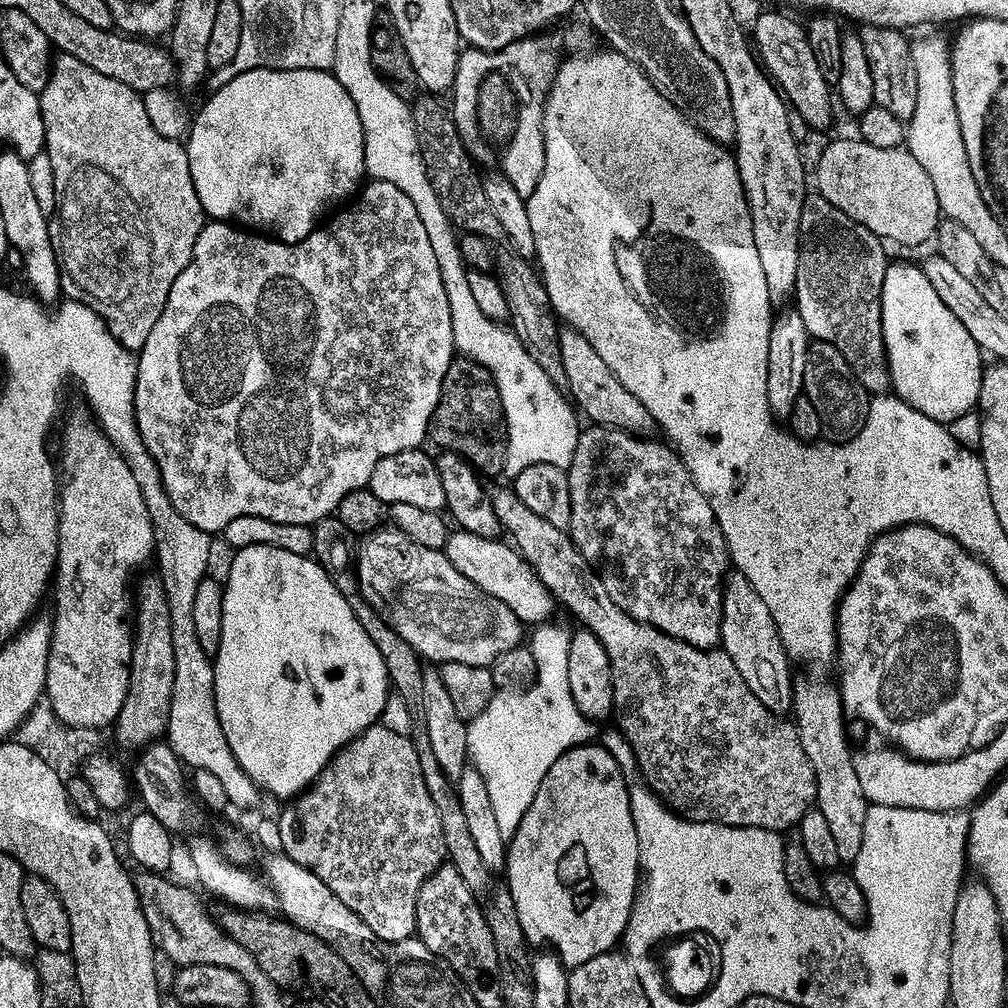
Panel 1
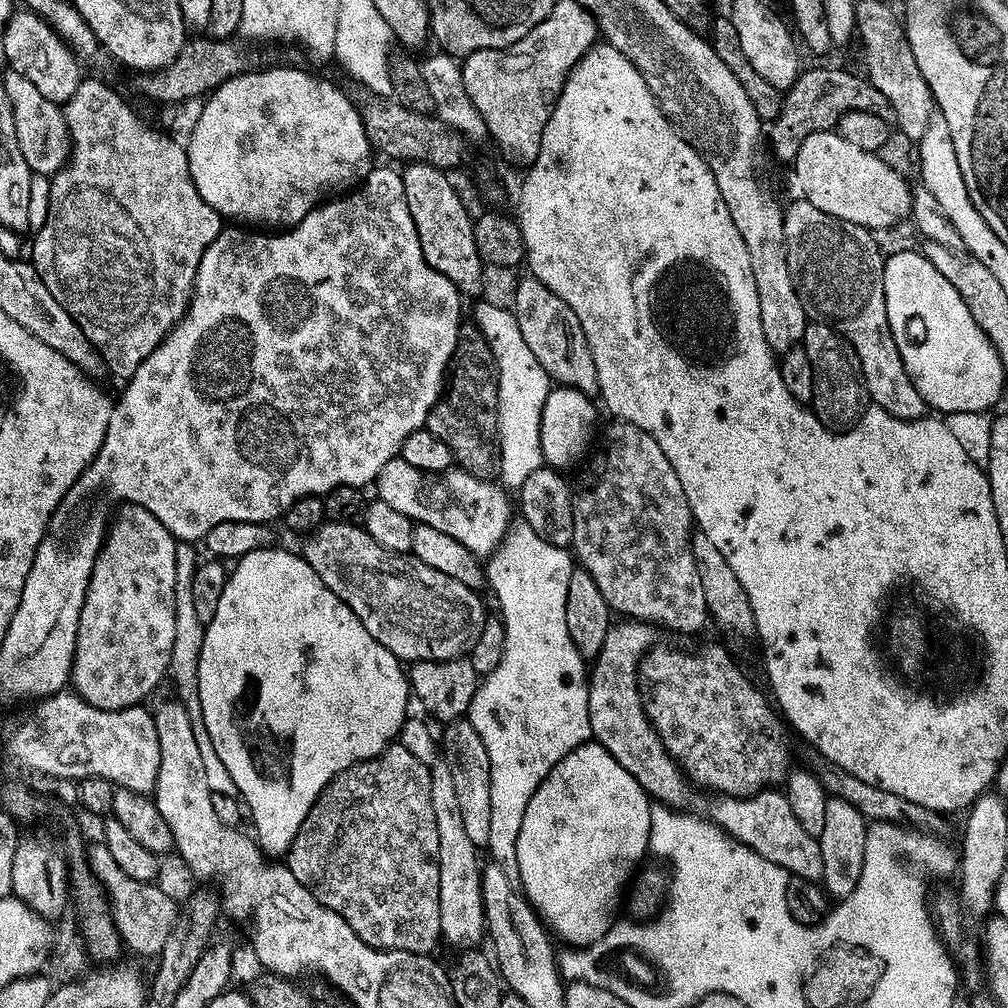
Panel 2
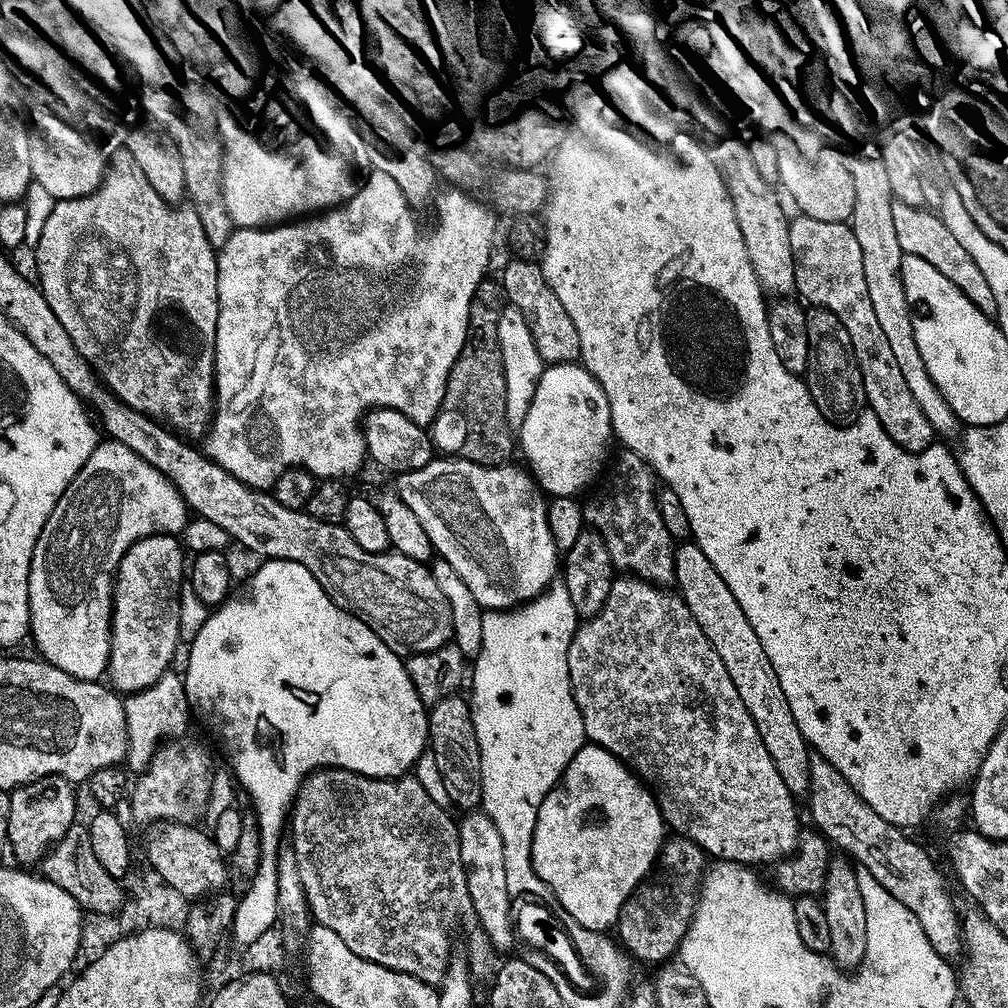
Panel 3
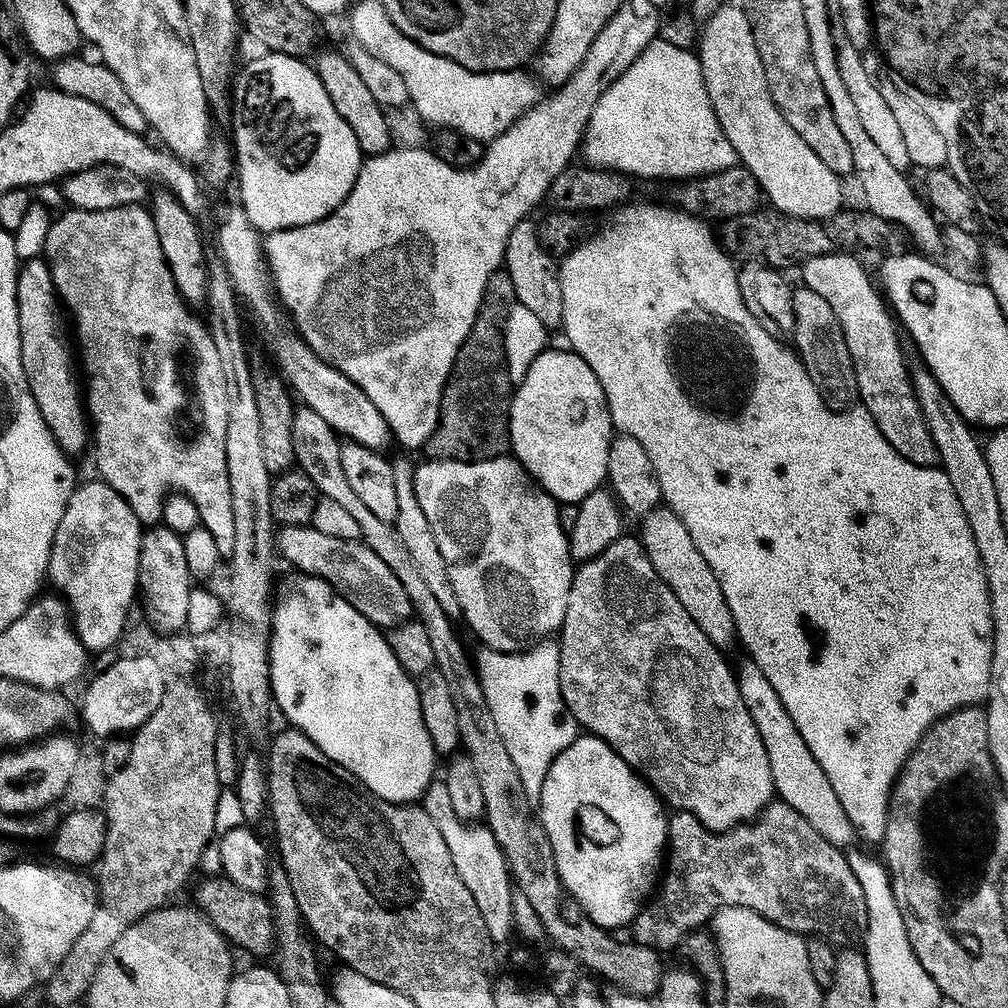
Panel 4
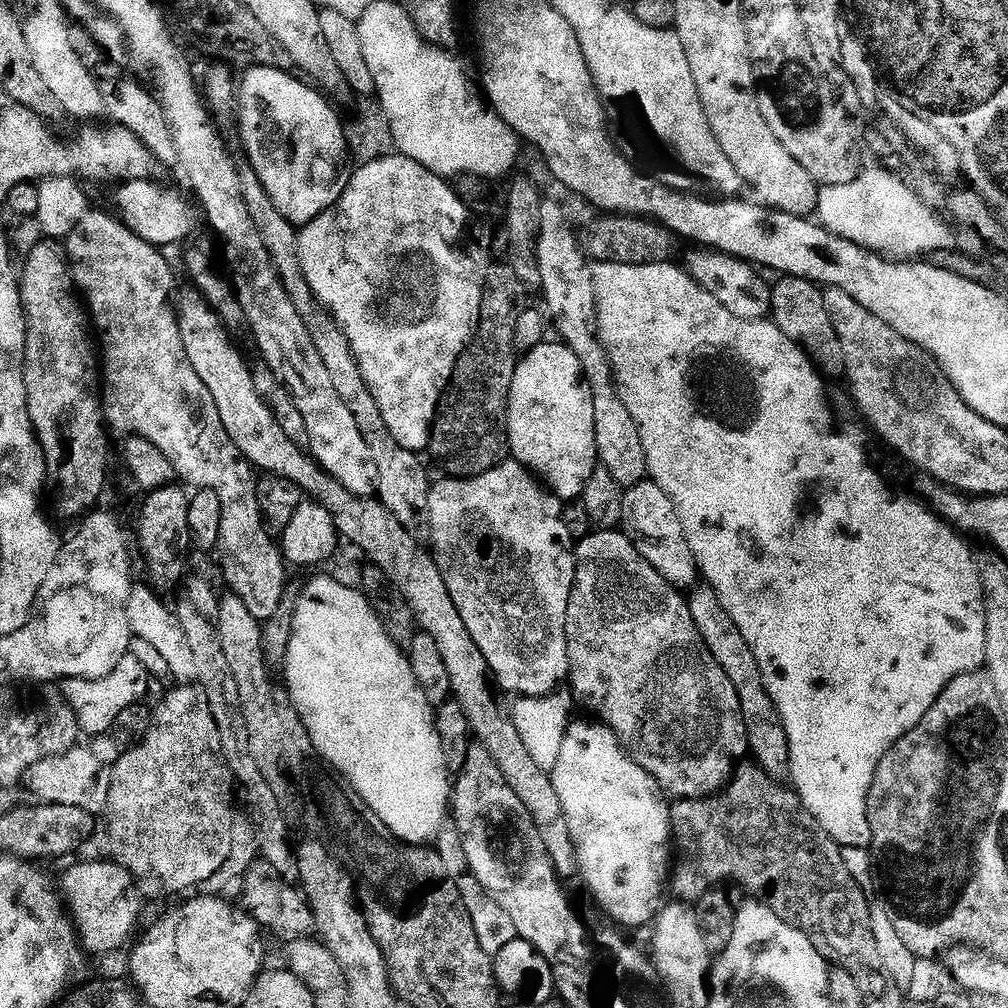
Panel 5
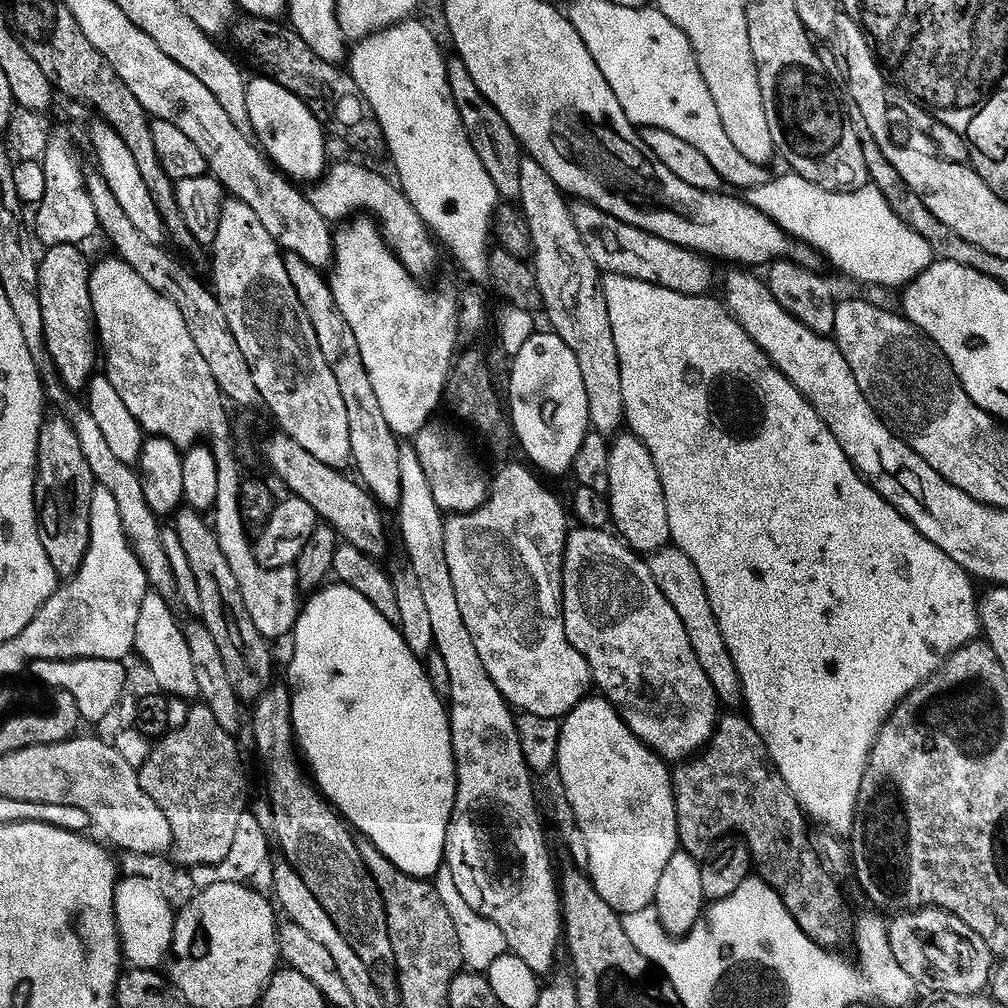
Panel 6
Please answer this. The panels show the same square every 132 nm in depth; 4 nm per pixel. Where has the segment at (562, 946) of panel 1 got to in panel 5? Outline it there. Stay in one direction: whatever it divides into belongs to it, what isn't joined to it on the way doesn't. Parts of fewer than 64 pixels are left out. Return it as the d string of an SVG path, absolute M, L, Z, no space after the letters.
M599 726L593 728L577 727L572 732L566 748L562 750L562 762L550 773L552 778L552 792L556 796L556 809L560 815L560 832L564 834L564 844L566 852L570 856L569 867L572 869L573 877L580 885L581 891L586 895L587 901L596 906L597 912L607 921L607 925L615 926L617 929L632 928L635 924L640 924L652 912L652 907L656 904L656 883L661 883L660 863L665 863L670 852L670 837L672 835L672 809L673 805L666 798L662 786L646 770L642 770L623 750L617 746L616 740L605 729Z

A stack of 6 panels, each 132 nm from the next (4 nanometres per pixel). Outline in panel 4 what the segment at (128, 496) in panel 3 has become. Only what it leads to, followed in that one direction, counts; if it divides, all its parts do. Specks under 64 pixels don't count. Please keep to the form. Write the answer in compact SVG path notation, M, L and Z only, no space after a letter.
M93 478L83 484L77 483L72 490L62 522L54 534L54 542L48 559L47 579L62 597L71 613L71 623L78 639L89 653L115 649L126 627L130 624L128 611L132 608L132 599L138 596L140 587L139 558L142 535L142 521L134 510L111 486L99 478Z

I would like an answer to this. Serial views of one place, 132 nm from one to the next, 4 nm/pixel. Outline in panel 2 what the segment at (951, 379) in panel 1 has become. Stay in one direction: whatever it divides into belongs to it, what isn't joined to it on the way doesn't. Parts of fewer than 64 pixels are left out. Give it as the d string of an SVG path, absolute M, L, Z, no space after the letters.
M923 251L896 252L885 259L884 293L886 314L890 318L890 330L894 334L898 354L902 354L906 374L910 374L910 382L914 382L918 394L922 394L925 405L929 409L937 408L940 414L992 410L1004 392L1006 381L998 350L994 350L986 334L982 334L982 326L978 326L970 310L966 310L962 294L958 294L958 290L954 290L954 286L950 286L950 282L946 282L946 278L942 278L934 266L930 266Z

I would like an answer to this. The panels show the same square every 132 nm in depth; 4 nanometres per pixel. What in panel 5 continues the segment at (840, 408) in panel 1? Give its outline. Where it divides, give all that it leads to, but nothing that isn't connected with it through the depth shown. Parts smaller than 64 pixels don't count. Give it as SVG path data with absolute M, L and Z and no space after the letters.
M781 275L777 284L771 285L771 319L795 344L804 349L808 359L825 377L845 375L842 342L830 322L830 314L824 305L823 291L804 276Z

